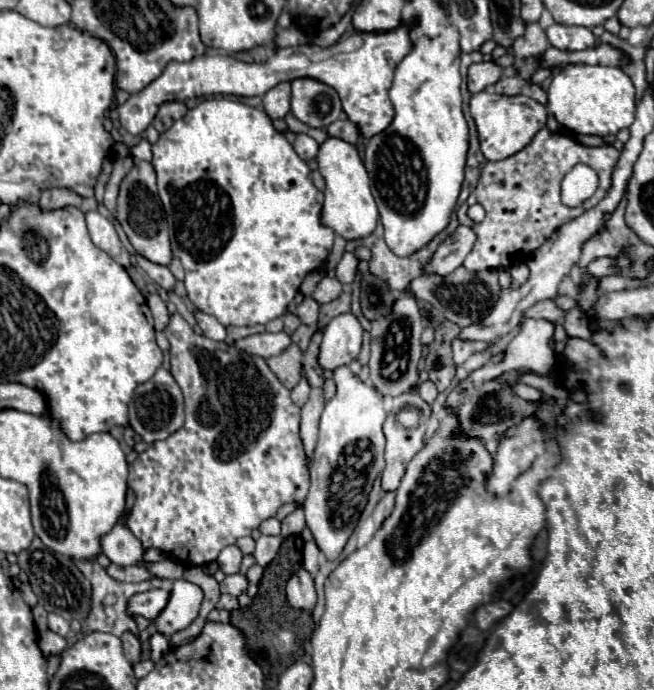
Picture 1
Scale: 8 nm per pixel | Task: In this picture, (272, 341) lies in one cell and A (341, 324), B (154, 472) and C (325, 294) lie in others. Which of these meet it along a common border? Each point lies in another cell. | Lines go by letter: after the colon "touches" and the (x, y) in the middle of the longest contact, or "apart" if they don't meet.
A: apart
B: touches (247, 352)
C: apart

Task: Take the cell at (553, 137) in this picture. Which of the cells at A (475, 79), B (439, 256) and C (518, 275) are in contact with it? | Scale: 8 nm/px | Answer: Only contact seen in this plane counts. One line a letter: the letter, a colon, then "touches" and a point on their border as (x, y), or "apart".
A: apart
B: touches (474, 241)
C: touches (516, 263)

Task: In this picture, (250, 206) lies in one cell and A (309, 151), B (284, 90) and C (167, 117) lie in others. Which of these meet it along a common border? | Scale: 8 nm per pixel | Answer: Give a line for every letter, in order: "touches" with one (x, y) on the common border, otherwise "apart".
A: touches (298, 154)
B: touches (266, 113)
C: touches (174, 122)

